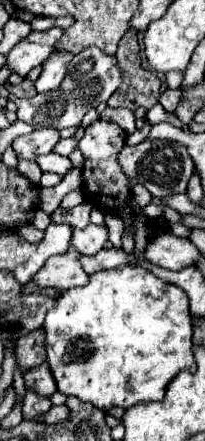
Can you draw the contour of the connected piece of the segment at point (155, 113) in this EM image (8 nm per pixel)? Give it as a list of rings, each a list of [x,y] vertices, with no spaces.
[[[157,103],[147,112],[146,120],[150,122],[151,125],[160,122],[169,122],[178,128],[182,129],[184,127],[184,124],[178,119],[176,115],[166,112],[159,103]]]

